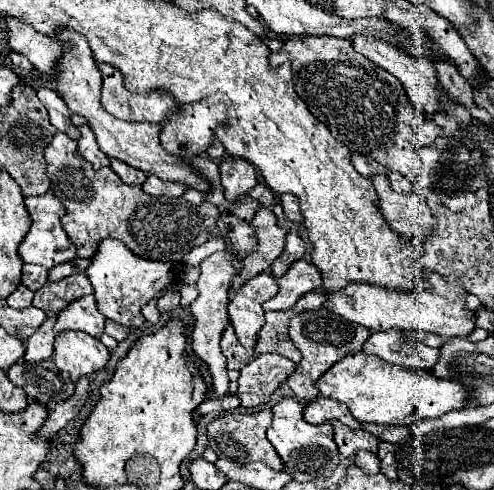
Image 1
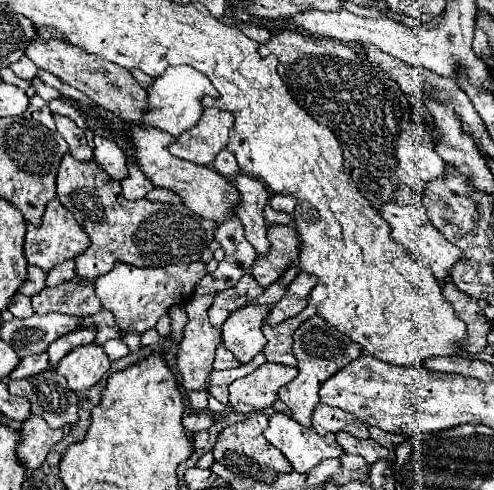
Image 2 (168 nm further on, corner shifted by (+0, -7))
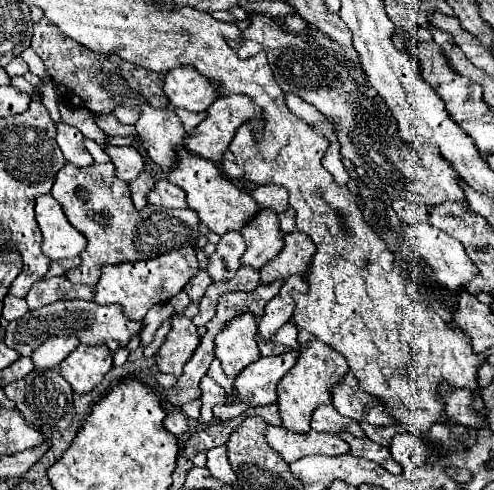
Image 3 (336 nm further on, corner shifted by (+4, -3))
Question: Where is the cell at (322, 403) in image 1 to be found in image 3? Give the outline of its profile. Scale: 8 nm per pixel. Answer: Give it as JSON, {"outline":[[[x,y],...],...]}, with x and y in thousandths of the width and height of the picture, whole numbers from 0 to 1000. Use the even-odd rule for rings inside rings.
{"outline":[[[648,827],[636,839],[632,876],[648,880],[648,884],[672,884],[672,888],[684,888],[684,884],[700,880],[700,884],[713,884],[717,892],[737,892],[737,880],[725,867],[725,859],[692,851],[672,827]]]}

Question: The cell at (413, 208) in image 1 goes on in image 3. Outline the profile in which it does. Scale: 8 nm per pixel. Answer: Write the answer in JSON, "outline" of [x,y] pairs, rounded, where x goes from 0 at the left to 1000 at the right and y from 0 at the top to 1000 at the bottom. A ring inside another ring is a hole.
{"outline":[[[866,451],[842,455],[842,459],[818,459],[814,480],[822,484],[826,500],[874,545],[874,553],[883,557],[887,573],[891,573],[895,582],[903,582],[911,594],[919,594],[919,598],[935,594],[939,582],[943,582],[947,573],[955,573],[955,569],[968,561],[968,549],[960,545],[960,537],[955,537],[951,524],[943,520],[935,496],[931,496],[927,488],[911,484],[907,476],[899,476],[899,471],[883,467],[883,463],[874,463]]]}

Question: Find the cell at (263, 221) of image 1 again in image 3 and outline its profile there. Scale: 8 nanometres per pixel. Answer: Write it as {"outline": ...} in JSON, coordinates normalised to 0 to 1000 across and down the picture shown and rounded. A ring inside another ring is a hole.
{"outline":[[[595,471],[575,480],[575,508],[526,549],[526,578],[551,578],[563,569],[579,569],[587,561],[619,561],[632,520],[640,516],[640,500],[619,476]]]}

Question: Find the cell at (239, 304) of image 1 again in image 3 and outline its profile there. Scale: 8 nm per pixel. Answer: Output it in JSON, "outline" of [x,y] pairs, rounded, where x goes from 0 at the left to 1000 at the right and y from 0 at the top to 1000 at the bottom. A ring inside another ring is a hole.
{"outline":[[[482,643],[449,680],[441,680],[437,729],[466,778],[474,778],[494,749],[530,729],[514,696],[518,680],[522,659],[514,655],[514,643]]]}

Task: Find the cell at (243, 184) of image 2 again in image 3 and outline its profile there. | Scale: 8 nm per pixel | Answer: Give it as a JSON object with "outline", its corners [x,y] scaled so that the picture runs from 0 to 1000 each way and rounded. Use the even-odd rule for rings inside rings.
{"outline":[[[526,431],[514,451],[490,463],[490,484],[498,492],[498,516],[490,520],[490,545],[534,545],[551,524],[559,524],[575,500],[575,476],[563,463],[563,439],[555,431]]]}

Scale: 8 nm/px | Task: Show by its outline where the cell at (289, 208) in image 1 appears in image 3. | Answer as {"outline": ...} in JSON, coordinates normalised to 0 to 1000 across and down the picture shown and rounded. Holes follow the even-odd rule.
{"outline":[[[551,373],[547,378],[522,378],[510,390],[510,402],[526,422],[547,427],[555,435],[571,435],[583,427],[583,398],[579,398],[575,382],[563,382]]]}

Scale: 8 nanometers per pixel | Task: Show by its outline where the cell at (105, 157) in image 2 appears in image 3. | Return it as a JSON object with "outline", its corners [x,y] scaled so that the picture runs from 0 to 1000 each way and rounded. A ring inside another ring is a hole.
{"outline":[[[219,296],[211,308],[223,316],[231,341],[239,345],[239,361],[247,369],[271,369],[291,349],[291,320],[271,300],[231,300]]]}

